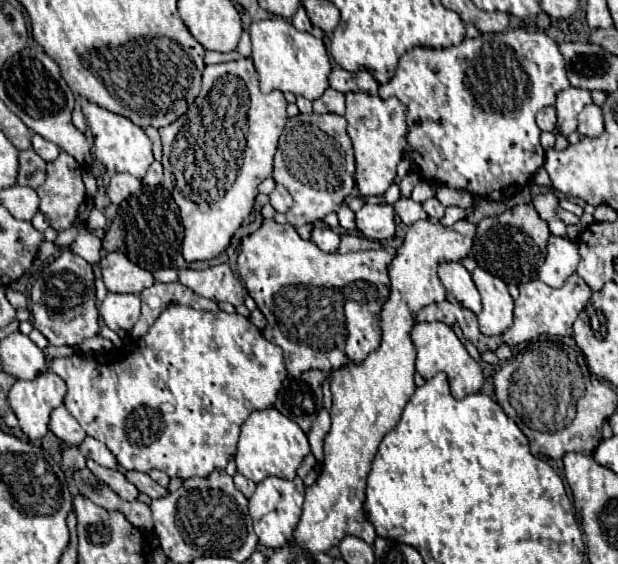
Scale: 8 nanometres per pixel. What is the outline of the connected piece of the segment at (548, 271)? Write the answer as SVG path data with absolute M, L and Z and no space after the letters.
M549 236L547 256L539 268L539 280L551 288L559 288L579 264L579 246L567 236Z

